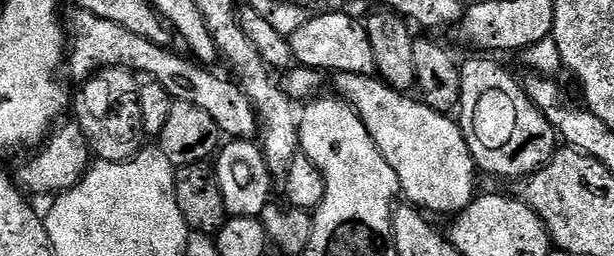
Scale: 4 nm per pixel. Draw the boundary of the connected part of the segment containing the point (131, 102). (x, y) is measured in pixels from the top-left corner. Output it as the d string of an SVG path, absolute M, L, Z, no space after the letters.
M109 66L90 75L80 86L73 98L74 121L87 138L92 155L101 162L127 162L135 157L145 146L135 74L122 66Z

